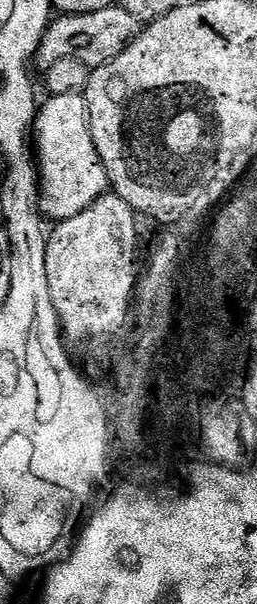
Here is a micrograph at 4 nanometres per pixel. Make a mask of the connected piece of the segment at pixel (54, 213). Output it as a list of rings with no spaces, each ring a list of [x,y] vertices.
[[[53,95],[39,104],[34,124],[34,154],[40,169],[40,210],[49,220],[78,217],[109,190],[108,174],[98,157],[83,95]]]

